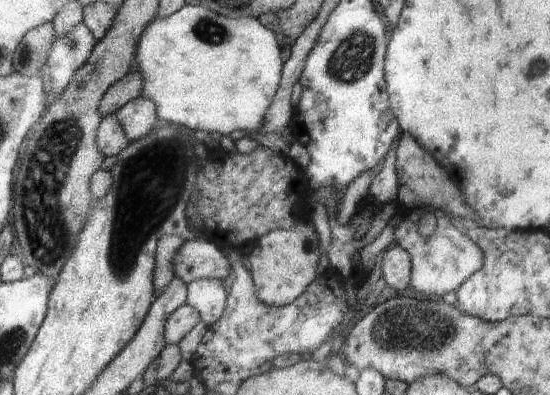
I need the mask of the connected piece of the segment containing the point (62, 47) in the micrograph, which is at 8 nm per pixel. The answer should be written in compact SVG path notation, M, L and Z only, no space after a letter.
M85 22L76 26L72 32L66 32L64 36L57 36L50 54L48 54L48 66L53 92L50 94L51 102L66 91L70 86L76 72L90 60L99 40Z

